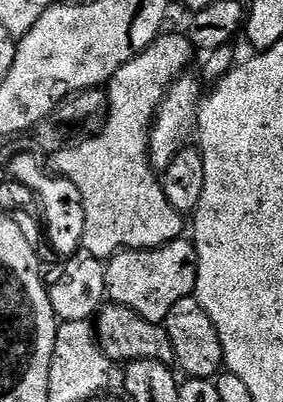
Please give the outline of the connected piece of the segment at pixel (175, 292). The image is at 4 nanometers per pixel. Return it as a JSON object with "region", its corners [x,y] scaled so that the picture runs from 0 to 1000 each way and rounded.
{"region":[[[668,590],[534,622],[428,622],[371,654],[375,741],[406,761],[466,766],[509,796],[583,803],[594,776],[633,746],[675,739],[700,684],[700,617]]]}

